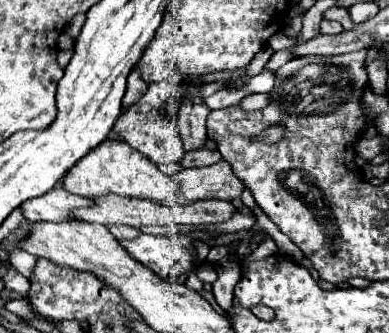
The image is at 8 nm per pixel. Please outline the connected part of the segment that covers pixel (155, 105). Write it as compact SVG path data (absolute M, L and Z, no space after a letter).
M167 80L167 82L157 82L157 84L149 84L149 90L145 96L141 96L129 110L121 112L117 124L113 126L113 130L125 140L129 142L131 148L139 150L143 156L147 156L151 162L155 162L157 166L161 164L175 164L181 162L181 158L185 156L183 150L183 140L179 136L179 128L175 120L167 120L165 116L159 114L159 106L171 98L173 90L177 86L177 80Z

